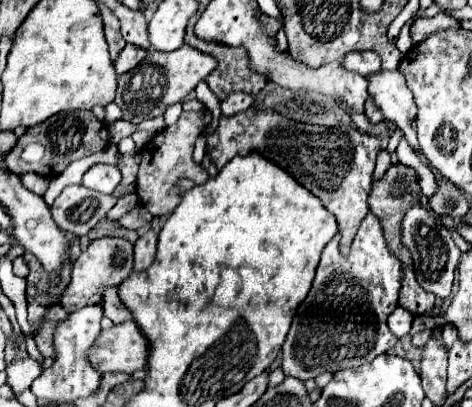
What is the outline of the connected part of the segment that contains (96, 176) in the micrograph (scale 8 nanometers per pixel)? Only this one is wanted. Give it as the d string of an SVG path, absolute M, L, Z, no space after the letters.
M93 164L83 176L83 186L103 192L103 194L111 194L115 186L119 184L119 180L121 180L121 172L117 166Z

